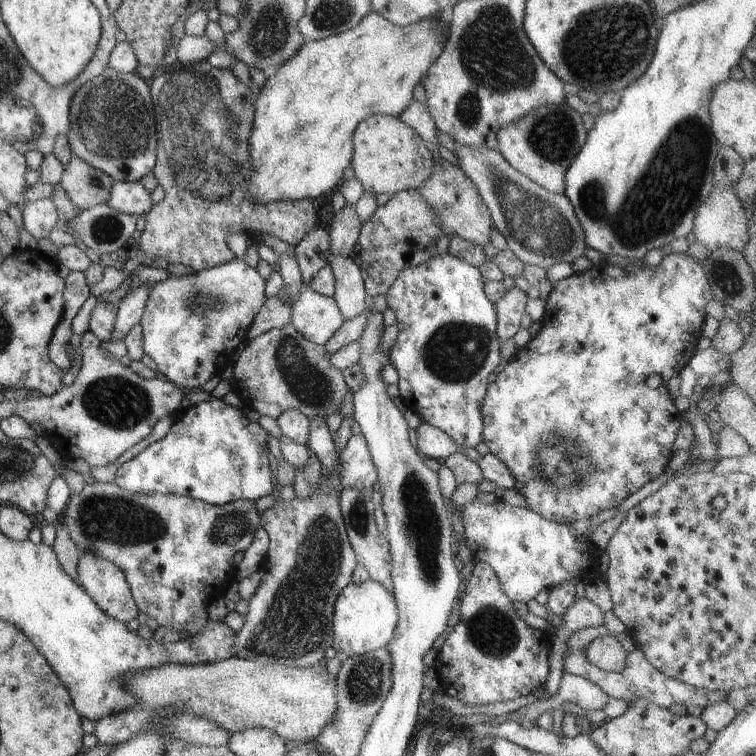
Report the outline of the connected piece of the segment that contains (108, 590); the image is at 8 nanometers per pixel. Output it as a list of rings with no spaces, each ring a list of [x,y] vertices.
[[[81,552],[78,558],[78,582],[84,587],[88,596],[96,602],[96,606],[112,616],[114,620],[128,624],[139,614],[138,605],[134,600],[130,585],[124,572],[116,566],[116,563],[108,562],[94,552]]]

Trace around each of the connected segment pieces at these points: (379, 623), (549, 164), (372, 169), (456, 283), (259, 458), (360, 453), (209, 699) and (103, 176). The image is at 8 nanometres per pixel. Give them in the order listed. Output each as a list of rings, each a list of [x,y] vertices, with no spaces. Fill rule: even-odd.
[[[369,578],[350,583],[338,595],[333,610],[332,648],[343,658],[358,656],[386,647],[394,638],[400,620],[395,595],[390,594],[382,584]]]
[[[566,102],[544,104],[520,120],[510,122],[496,134],[499,151],[518,172],[554,194],[564,192],[566,170],[587,139],[582,115],[574,112]]]
[[[370,115],[358,123],[352,134],[354,152],[351,167],[365,192],[373,195],[420,189],[430,176],[434,156],[418,132],[392,115]]]
[[[446,253],[400,272],[385,296],[397,318],[398,336],[389,351],[390,363],[399,376],[399,396],[422,420],[451,436],[461,449],[476,449],[483,442],[482,400],[488,390],[488,376],[501,360],[496,307],[484,292],[485,281],[476,266]]]
[[[211,398],[200,404],[192,404],[176,415],[170,430],[156,442],[149,444],[134,458],[117,469],[113,480],[120,488],[136,494],[180,494],[216,506],[224,506],[237,500],[257,500],[272,493],[274,460],[268,451],[269,432],[258,422],[252,422],[242,410],[223,398]]]
[[[362,433],[352,435],[346,443],[346,448],[339,452],[340,482],[342,488],[375,488],[378,480],[378,470],[372,462],[370,448]]]
[[[232,655],[225,659],[200,664],[168,663],[148,670],[142,668],[142,670],[126,672],[120,678],[124,678],[126,690],[138,698],[140,706],[155,711],[162,708],[180,710],[198,718],[212,720],[214,724],[231,733],[259,726],[270,729],[286,741],[292,740],[292,742],[315,742],[318,734],[330,724],[330,720],[334,720],[338,710],[336,681],[330,678],[328,670],[319,663],[308,668],[292,668],[274,664],[263,665],[256,660]]]
[[[73,154],[63,169],[59,183],[70,202],[83,211],[107,203],[114,181],[109,174],[90,166],[86,160]]]

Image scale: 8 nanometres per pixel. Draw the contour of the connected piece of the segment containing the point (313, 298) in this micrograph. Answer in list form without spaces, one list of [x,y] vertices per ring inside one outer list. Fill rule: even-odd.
[[[308,288],[292,302],[291,323],[304,338],[319,345],[325,345],[345,319],[334,297]]]

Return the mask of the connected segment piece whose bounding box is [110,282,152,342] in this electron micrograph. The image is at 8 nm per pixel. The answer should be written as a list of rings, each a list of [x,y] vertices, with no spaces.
[[[144,282],[138,288],[132,288],[130,292],[121,299],[118,309],[114,330],[112,330],[112,338],[110,341],[116,342],[126,338],[128,331],[132,326],[141,322],[144,312],[143,305],[146,304],[148,296],[151,296],[152,283]]]

